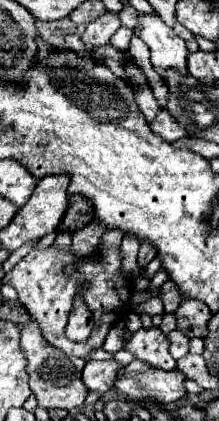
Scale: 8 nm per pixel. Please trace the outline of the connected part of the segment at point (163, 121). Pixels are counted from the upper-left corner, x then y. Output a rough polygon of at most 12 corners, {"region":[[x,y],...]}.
{"region":[[166,110],[158,112],[150,128],[168,142],[188,136]]}

